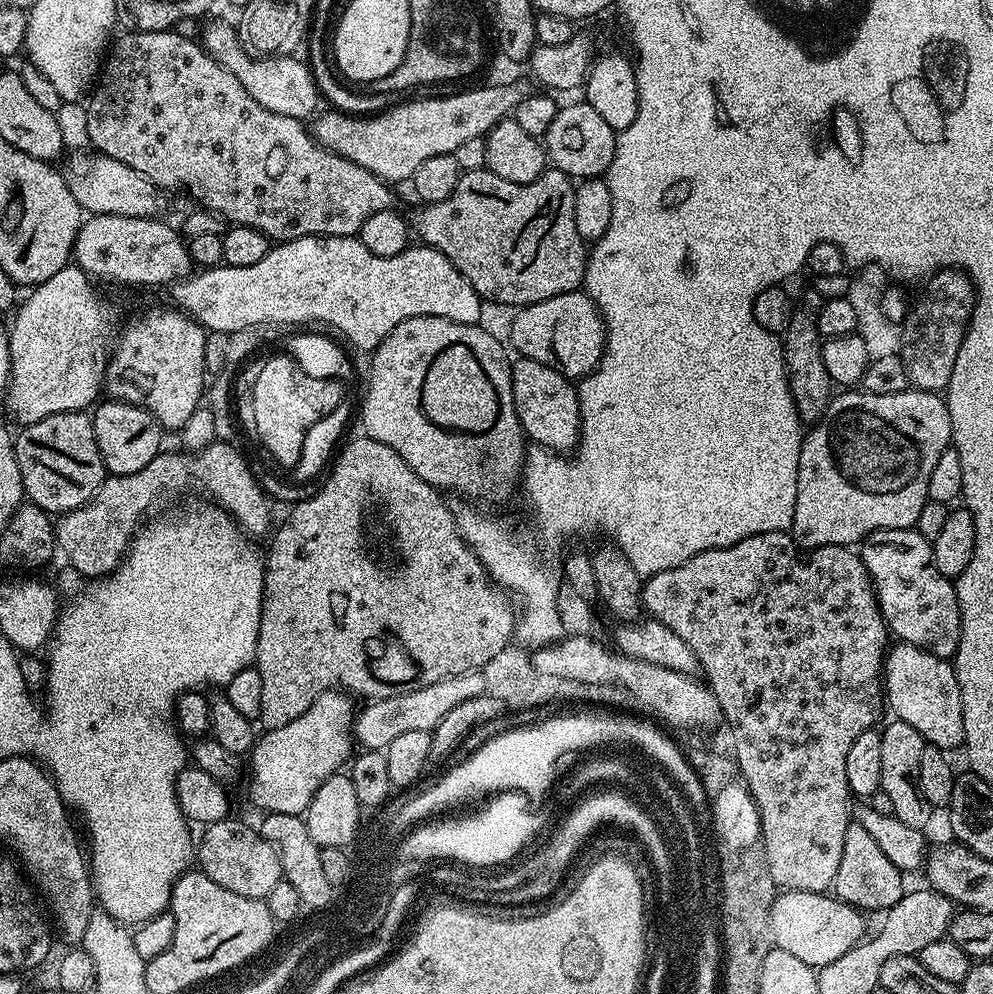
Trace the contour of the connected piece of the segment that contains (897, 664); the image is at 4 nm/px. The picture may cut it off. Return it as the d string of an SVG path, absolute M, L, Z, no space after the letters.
M896 642L889 647L884 657L884 691L891 715L918 730L925 744L945 750L959 749L964 742L964 703L958 690L955 667L949 661L938 658L913 644Z

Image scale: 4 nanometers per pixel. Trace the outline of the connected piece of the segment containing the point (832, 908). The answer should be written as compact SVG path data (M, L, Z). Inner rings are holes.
M784 890L772 903L770 936L775 947L787 950L789 954L794 954L794 958L806 962L806 966L819 970L834 962L834 958L842 958L846 950L865 939L864 916L860 908L832 894Z

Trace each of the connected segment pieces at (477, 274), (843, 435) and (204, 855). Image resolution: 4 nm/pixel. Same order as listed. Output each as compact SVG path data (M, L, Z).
M487 166L461 171L454 194L442 202L424 204L413 216L410 224L429 248L438 250L450 258L450 262L474 286L481 301L493 300L511 306L523 306L554 298L558 294L575 292L584 283L584 271L588 265L586 242L574 226L574 202L576 184L573 177L556 168L545 167L534 182L519 184L498 178Z
M844 390L841 392L844 392L841 396L839 394L832 396L822 419L809 427L812 429L807 429L804 432L804 441L798 454L798 494L794 502L794 518L792 519L790 535L797 545L804 550L821 548L831 544L856 546L872 532L915 526L918 522L918 514L922 514L922 506L929 501L928 487L934 465L937 464L938 458L942 458L942 454L952 443L952 423L943 395L923 390L905 390L903 392L887 392L886 394L870 394L863 390Z
M229 818L209 824L201 832L204 833L198 836L198 868L211 880L218 882L218 886L233 894L242 894L242 898L255 900L264 900L270 890L278 886L282 878L278 854L253 825L251 828L240 820Z

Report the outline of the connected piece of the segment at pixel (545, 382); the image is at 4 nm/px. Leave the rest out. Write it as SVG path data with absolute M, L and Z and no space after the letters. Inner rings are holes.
M523 358L517 361L512 364L512 389L515 413L518 414L525 435L535 445L545 447L549 451L558 454L573 451L579 445L581 424L577 385L558 370L542 362Z

